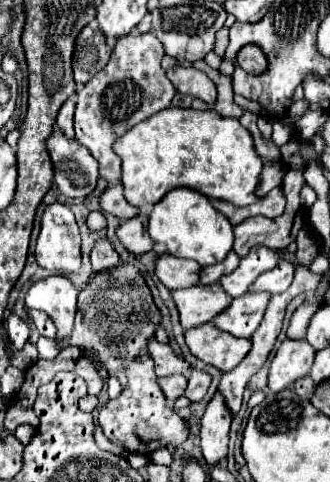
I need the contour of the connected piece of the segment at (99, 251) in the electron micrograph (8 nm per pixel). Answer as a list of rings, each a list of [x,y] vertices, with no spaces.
[[[102,239],[94,245],[92,253],[90,253],[90,261],[92,261],[92,275],[96,275],[98,271],[106,271],[110,267],[120,265],[120,257],[118,253],[112,249],[108,239]]]

